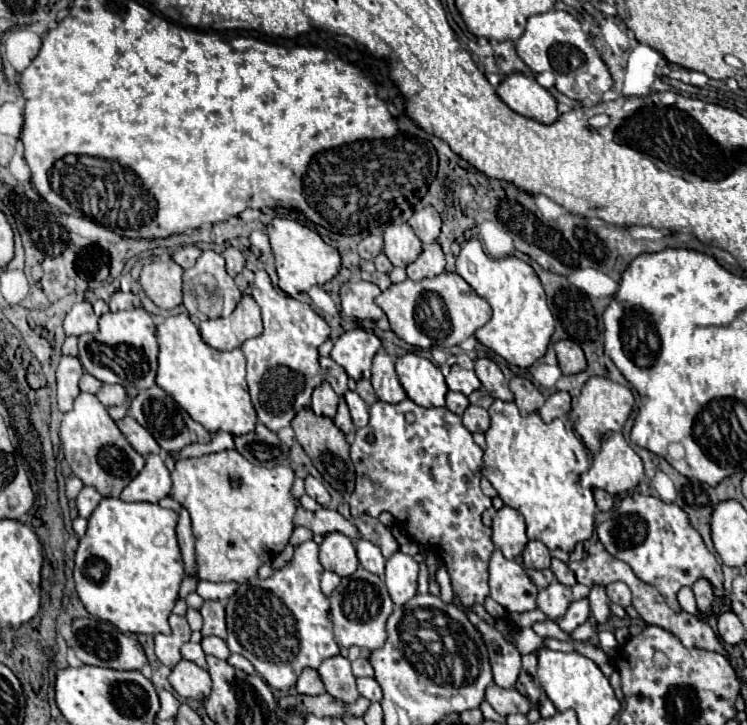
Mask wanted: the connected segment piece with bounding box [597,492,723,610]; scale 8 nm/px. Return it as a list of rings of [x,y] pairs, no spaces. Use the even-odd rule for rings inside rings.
[[[639,492],[625,496],[611,512],[611,518],[597,524],[597,534],[605,550],[627,562],[631,570],[643,580],[653,584],[673,610],[681,610],[677,590],[691,586],[697,578],[707,578],[715,588],[723,586],[723,574],[717,558],[705,548],[703,538],[689,526],[687,514],[677,504],[667,504],[653,496]]]

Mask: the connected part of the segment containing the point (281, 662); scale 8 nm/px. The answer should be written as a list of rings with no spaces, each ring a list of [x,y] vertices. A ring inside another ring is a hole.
[[[313,540],[297,546],[293,560],[283,568],[273,572],[265,580],[253,580],[239,586],[239,590],[227,600],[227,646],[231,652],[245,656],[257,670],[257,674],[275,690],[287,692],[297,684],[301,670],[311,666],[319,668],[325,658],[337,656],[339,646],[333,638],[329,620],[329,598],[319,588],[323,566],[317,560],[317,544]]]

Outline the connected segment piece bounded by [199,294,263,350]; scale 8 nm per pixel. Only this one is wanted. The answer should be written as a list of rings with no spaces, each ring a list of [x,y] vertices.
[[[249,294],[241,298],[231,316],[199,322],[201,338],[215,350],[233,350],[247,338],[255,338],[261,332],[261,312]]]

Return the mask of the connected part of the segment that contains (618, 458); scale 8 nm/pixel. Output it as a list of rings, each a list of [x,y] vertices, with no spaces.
[[[613,432],[603,440],[601,450],[593,456],[593,462],[591,462],[589,470],[581,476],[581,486],[583,488],[603,488],[609,494],[621,494],[621,492],[633,490],[639,484],[641,478],[643,478],[643,462],[641,462],[641,458],[625,442],[621,432]]]

